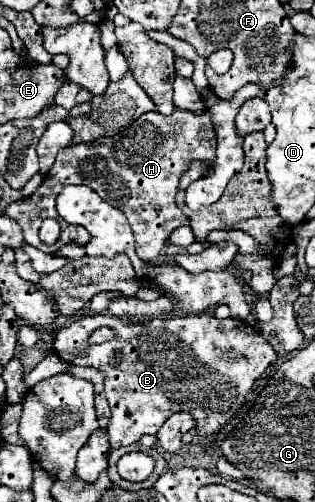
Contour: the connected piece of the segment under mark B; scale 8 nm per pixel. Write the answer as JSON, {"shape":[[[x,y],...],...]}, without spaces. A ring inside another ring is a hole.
{"shape":[[[103,314],[83,316],[81,320],[73,322],[69,328],[57,330],[53,348],[59,354],[59,358],[69,362],[69,364],[93,366],[93,368],[103,372],[105,394],[107,394],[107,402],[111,406],[111,418],[109,418],[109,426],[107,426],[111,448],[129,446],[129,444],[137,442],[143,434],[157,434],[157,430],[163,426],[163,422],[179,410],[191,412],[191,416],[197,422],[197,430],[201,434],[219,432],[219,428],[223,428],[241,410],[245,396],[251,390],[253,382],[277,358],[275,350],[247,322],[237,320],[237,318],[217,320],[209,314],[151,318],[151,320],[149,318],[113,318],[113,316],[103,316]],[[99,326],[109,326],[109,328],[113,326],[117,338],[103,342],[103,344],[97,344],[97,346],[89,346],[87,338]],[[115,350],[123,352],[125,358],[119,366],[109,368],[109,356]],[[235,354],[245,356],[247,360],[233,360]]]}

